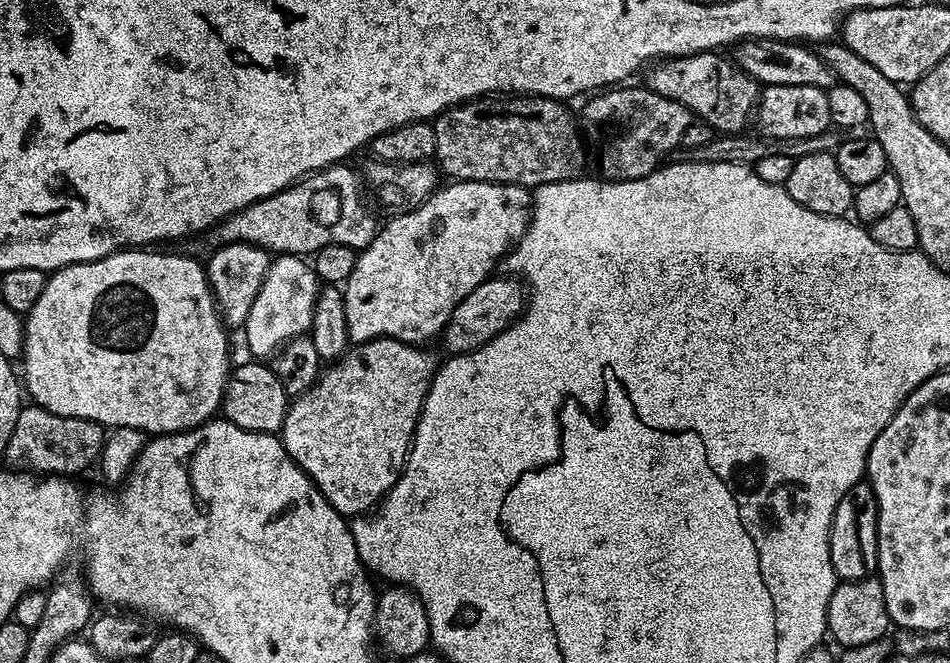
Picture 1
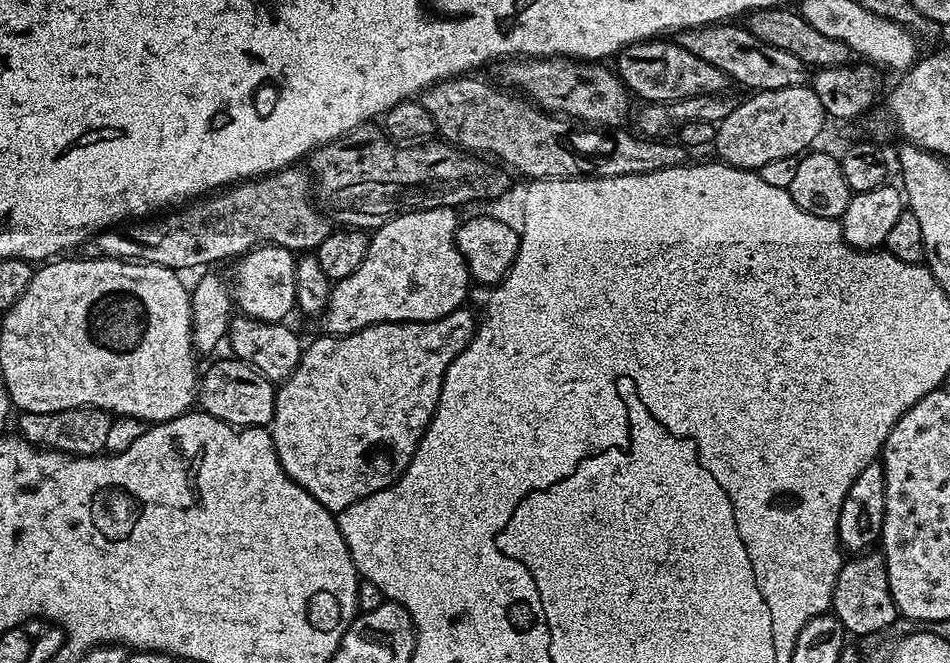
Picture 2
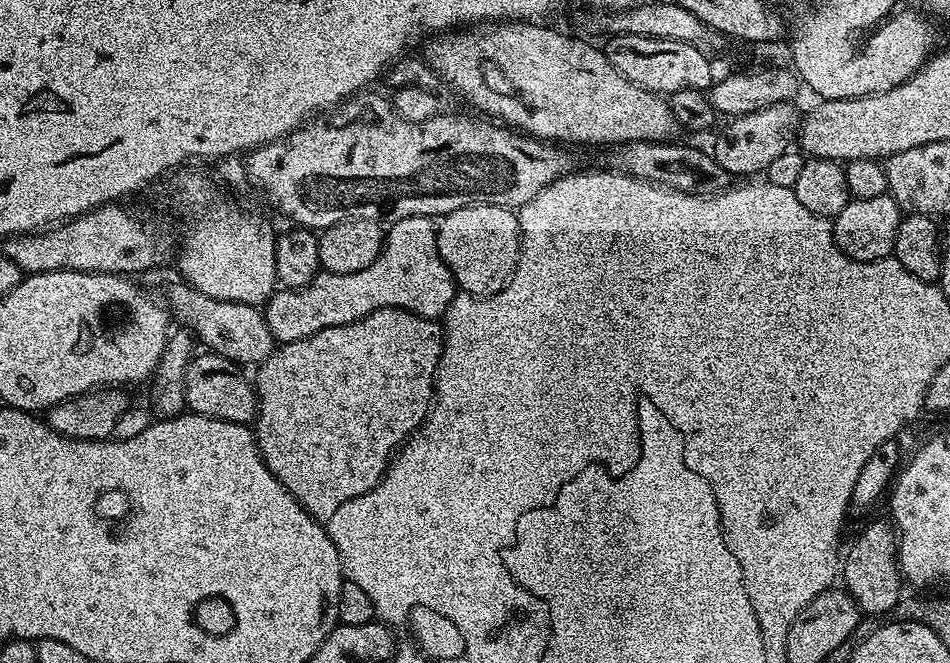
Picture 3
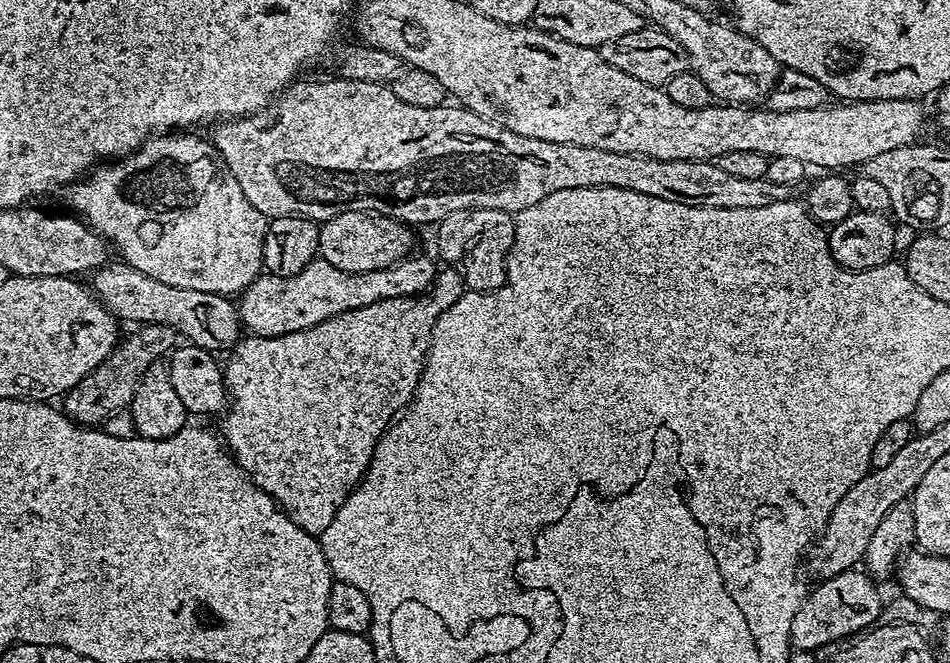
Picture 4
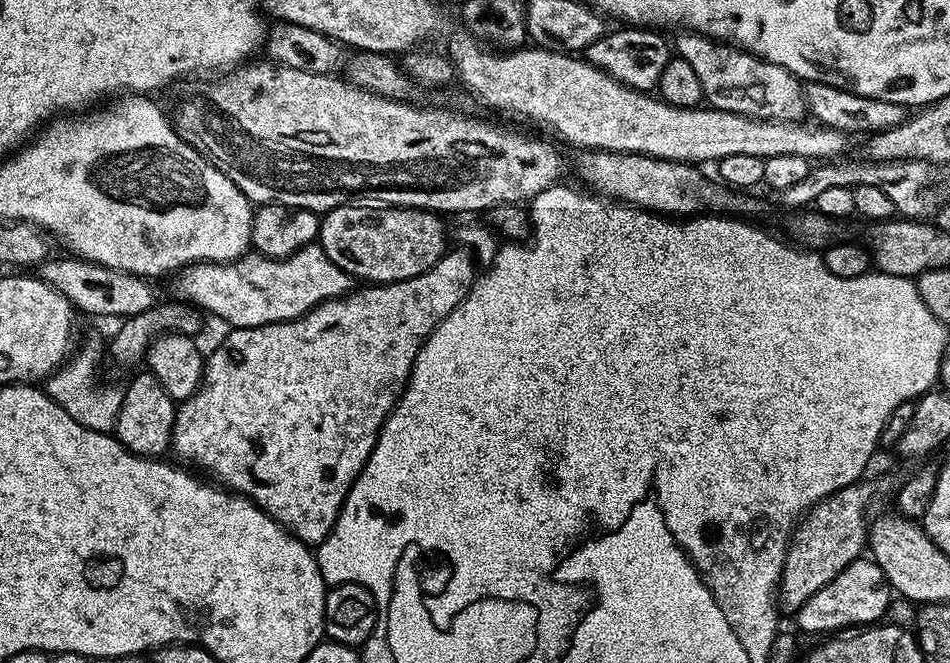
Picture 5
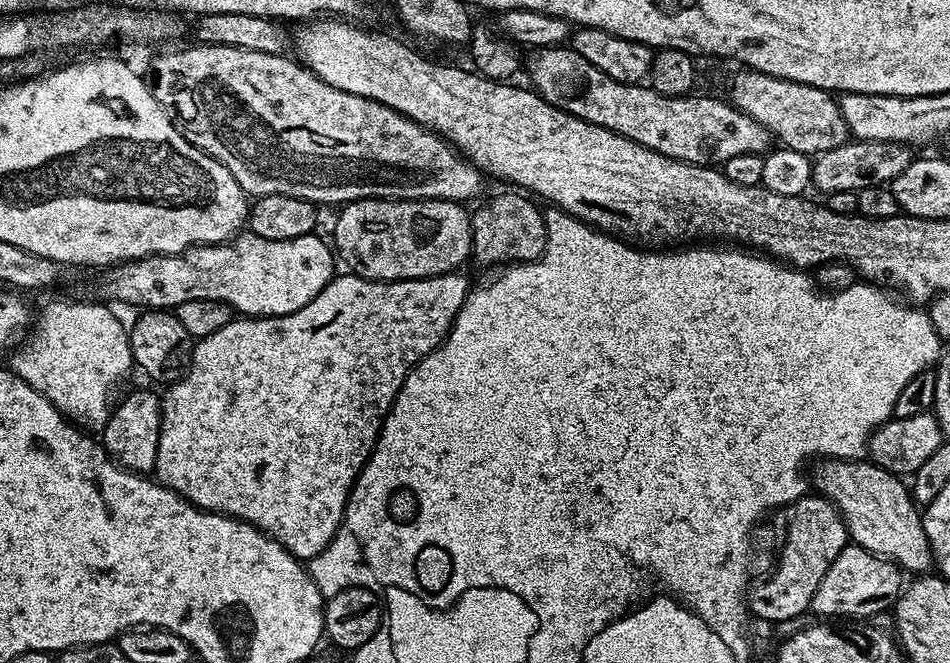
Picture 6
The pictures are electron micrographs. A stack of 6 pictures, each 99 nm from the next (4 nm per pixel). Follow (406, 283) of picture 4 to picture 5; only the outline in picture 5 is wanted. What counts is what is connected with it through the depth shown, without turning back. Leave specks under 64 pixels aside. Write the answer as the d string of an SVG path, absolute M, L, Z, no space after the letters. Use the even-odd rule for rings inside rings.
M316 242L307 244L285 260L245 254L231 264L190 264L175 273L174 280L181 301L191 302L205 313L221 316L232 328L253 328L296 320L327 300L347 296L354 284L353 277L342 270L342 266L330 262Z

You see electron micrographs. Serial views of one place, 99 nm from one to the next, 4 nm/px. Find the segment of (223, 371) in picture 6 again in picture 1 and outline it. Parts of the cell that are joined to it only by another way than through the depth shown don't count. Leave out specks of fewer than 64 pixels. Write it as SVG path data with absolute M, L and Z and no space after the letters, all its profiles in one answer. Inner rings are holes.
M493 275L484 280L454 310L454 314L448 319L448 325L444 327L442 341L452 354L462 352L473 352L476 348L481 348L489 340L494 339L502 330L506 330L514 323L526 307L526 288L519 279L511 275ZM381 336L379 340L367 340L365 344L349 347L339 360L321 371L311 388L304 391L301 396L295 397L288 405L284 426L278 433L284 442L284 449L290 454L292 461L316 483L318 490L324 495L330 507L338 510L341 516L345 518L355 518L373 511L384 499L384 495L396 485L401 472L404 470L404 464L408 460L408 450L412 446L412 435L416 432L416 423L420 420L420 412L424 408L424 399L428 393L428 387L432 385L432 378L435 376L438 367L437 361L432 361L431 354L424 351L428 350L401 340L391 340L385 336Z

